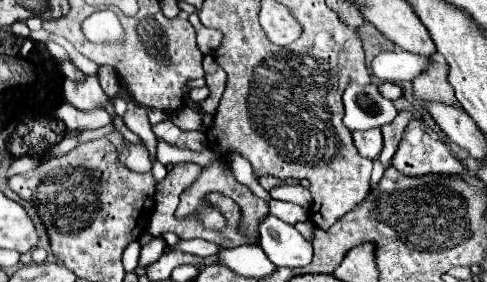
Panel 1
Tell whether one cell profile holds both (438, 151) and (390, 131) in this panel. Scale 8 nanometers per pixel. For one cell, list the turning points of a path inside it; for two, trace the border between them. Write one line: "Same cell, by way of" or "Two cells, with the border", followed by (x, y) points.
Two cells, with the border (391, 165), (392, 156), (394, 156), (400, 145), (400, 140), (406, 126), (414, 118)

